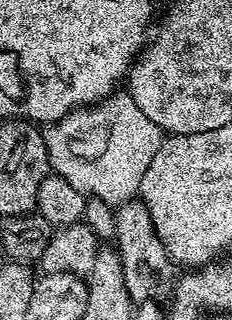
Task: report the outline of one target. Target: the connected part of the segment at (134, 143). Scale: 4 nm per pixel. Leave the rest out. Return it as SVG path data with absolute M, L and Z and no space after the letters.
M116 92L110 98L72 110L61 121L52 122L42 131L49 152L51 169L60 174L77 192L99 197L112 208L130 202L138 195L145 168L153 164L153 156L163 147L165 131L130 96Z

